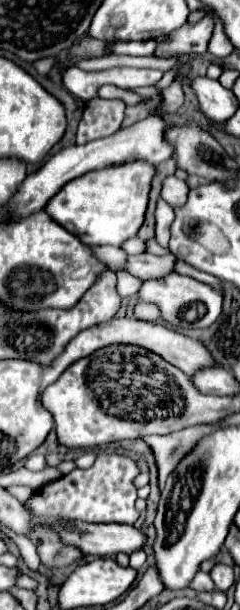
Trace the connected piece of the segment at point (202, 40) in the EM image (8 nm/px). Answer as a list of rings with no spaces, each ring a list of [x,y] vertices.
[[[205,16],[201,22],[197,24],[185,24],[179,30],[171,32],[171,40],[167,44],[159,44],[155,50],[155,56],[159,58],[169,58],[169,56],[177,56],[177,54],[207,54],[207,46],[209,40],[213,36],[213,28],[215,28],[215,20],[211,20],[211,16]]]

